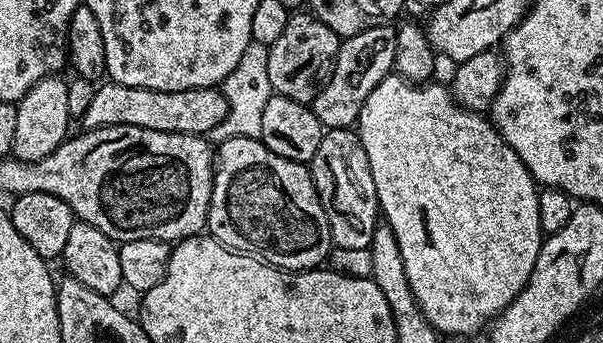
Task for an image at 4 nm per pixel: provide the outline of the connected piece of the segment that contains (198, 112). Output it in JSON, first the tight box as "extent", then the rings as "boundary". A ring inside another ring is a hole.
{"extent":[82,84,228,135],"boundary":[[[107,84],[93,93],[90,108],[86,108],[82,119],[84,130],[97,130],[103,126],[137,126],[150,128],[158,132],[174,132],[175,134],[211,135],[226,120],[228,101],[223,89],[207,86],[197,90],[182,92],[158,92],[146,88],[130,88]]]}

